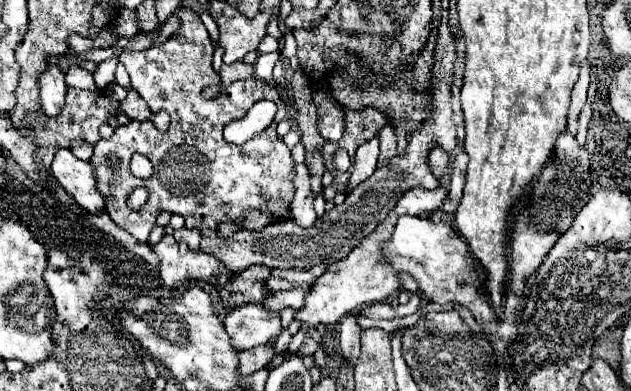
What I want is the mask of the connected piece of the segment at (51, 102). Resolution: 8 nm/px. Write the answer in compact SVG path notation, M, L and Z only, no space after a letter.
M49 67L47 73L41 75L39 79L39 87L41 87L41 101L43 101L43 113L49 117L55 117L57 113L61 113L63 103L65 103L65 95L67 95L67 87L63 81L63 73L59 67Z

